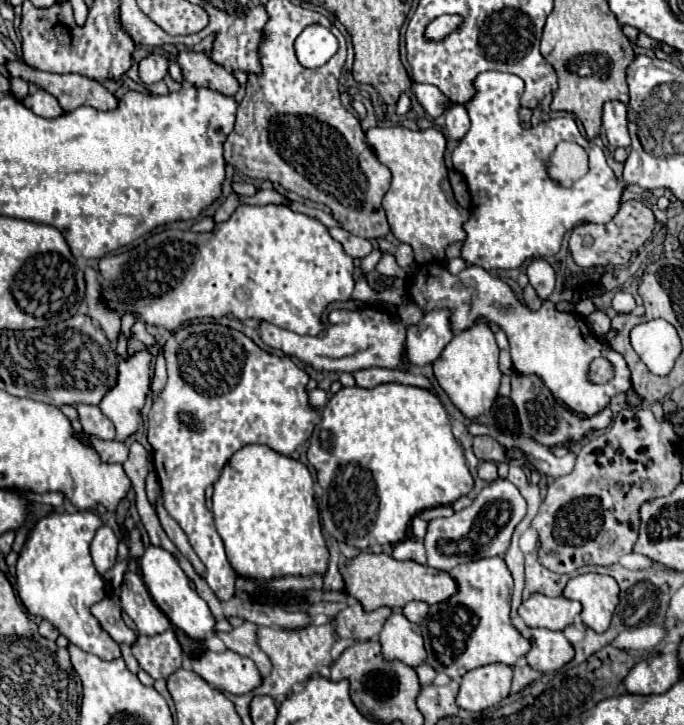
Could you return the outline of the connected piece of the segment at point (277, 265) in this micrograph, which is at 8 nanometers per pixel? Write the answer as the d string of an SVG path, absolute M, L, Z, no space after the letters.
M242 204L240 208L236 208L236 212L230 216L228 222L224 224L216 224L212 232L206 234L196 234L196 232L184 232L184 230L162 230L150 238L146 238L140 246L122 252L122 254L114 254L114 256L104 256L100 258L100 296L106 302L106 306L116 312L118 316L124 314L136 314L144 324L148 326L162 326L170 332L176 332L178 326L186 324L188 320L196 320L196 318L222 318L222 316L236 316L238 320L246 320L246 318L256 318L256 320L266 320L278 328L284 330L292 330L296 334L318 334L324 326L322 326L322 316L328 310L328 306L332 302L346 302L352 296L354 290L354 260L344 252L342 244L336 242L330 234L328 228L320 222L314 220L306 214L300 212L292 212L288 206L276 206L276 204L268 204L268 206L246 206Z

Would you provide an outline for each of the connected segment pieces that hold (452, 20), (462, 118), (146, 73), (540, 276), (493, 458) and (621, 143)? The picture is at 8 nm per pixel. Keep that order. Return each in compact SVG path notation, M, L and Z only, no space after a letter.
M440 16L434 22L428 24L426 28L426 38L432 40L442 40L446 34L450 34L458 24L460 24L460 16Z
M452 106L446 112L446 128L448 128L448 136L452 140L460 140L468 128L470 128L470 120L468 120L468 112L464 106Z
M150 54L138 64L138 74L144 84L152 84L162 80L168 74L168 60L160 54Z
M532 260L528 266L528 278L538 298L546 302L554 290L554 270L546 260Z
M476 436L472 448L474 448L474 456L482 462L504 462L506 460L506 448L498 444L492 436Z
M606 102L604 104L602 128L604 128L604 134L606 134L608 142L614 148L628 148L630 146L628 108L622 102Z

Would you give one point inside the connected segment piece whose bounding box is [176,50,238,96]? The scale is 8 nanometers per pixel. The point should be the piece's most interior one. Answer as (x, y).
(197, 69)

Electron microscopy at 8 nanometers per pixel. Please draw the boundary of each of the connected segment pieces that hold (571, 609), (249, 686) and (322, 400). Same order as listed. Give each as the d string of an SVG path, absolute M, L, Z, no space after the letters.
M544 594L530 596L524 600L518 608L520 618L530 628L548 628L548 630L564 630L574 622L574 618L580 614L582 606L574 600L568 600L564 596L550 598Z
M232 650L222 654L204 652L198 658L192 658L192 668L202 676L212 688L228 694L248 694L262 684L262 674L250 658L244 658Z
M315 388L308 395L311 407L317 410L321 410L328 402L327 393L320 388Z

